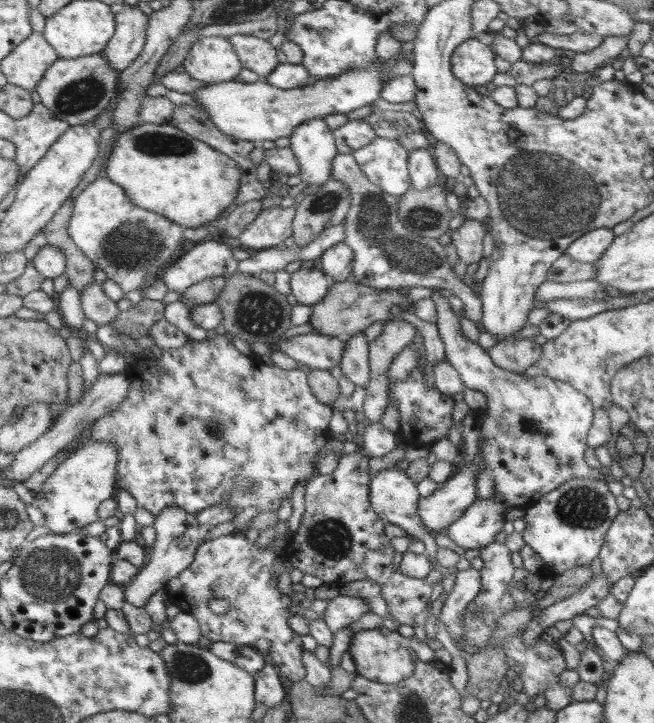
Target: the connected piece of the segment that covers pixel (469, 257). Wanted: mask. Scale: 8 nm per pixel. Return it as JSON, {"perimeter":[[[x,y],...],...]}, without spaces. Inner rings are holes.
{"perimeter":[[[472,218],[466,219],[463,225],[449,233],[458,256],[468,263],[468,266],[483,258],[482,242],[487,233],[485,223]]]}

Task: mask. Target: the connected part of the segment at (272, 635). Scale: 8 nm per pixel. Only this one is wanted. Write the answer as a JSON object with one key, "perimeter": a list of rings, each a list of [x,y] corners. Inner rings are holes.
{"perimeter":[[[246,532],[222,535],[202,542],[188,568],[180,571],[178,576],[172,576],[165,589],[170,602],[194,616],[202,636],[211,642],[254,646],[258,640],[268,640],[272,665],[295,683],[306,678],[306,668],[300,658],[304,646],[301,637],[288,626],[288,617],[292,617],[289,611],[292,599],[278,590],[278,578],[272,573],[279,555],[272,544],[262,550],[256,542],[249,543]],[[214,598],[228,599],[230,610],[226,614],[214,614],[208,608],[208,601]]]}

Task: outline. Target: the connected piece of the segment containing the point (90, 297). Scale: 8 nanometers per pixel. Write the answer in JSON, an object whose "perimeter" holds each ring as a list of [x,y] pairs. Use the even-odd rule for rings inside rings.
{"perimeter":[[[92,282],[88,288],[80,290],[80,304],[84,314],[98,326],[110,324],[120,314],[118,305],[106,296],[100,283]]]}

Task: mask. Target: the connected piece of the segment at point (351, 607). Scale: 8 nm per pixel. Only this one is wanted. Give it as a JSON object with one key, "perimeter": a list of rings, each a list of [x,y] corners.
{"perimeter":[[[339,594],[328,599],[328,605],[323,613],[323,621],[332,630],[331,632],[335,633],[337,630],[350,626],[366,611],[370,611],[366,600]]]}

